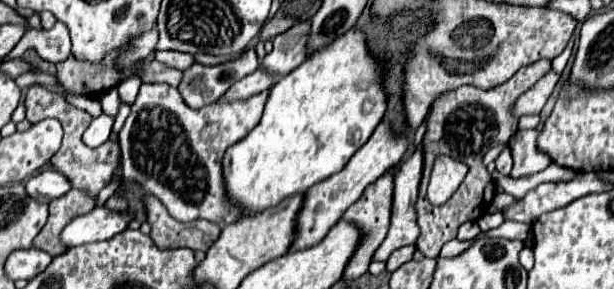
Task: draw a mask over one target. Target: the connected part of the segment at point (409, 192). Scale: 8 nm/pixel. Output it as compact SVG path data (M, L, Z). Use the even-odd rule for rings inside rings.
M422 145L416 147L414 155L400 165L394 173L394 205L392 221L386 239L374 253L374 261L386 261L392 251L404 245L414 245L418 239L414 203L418 197L418 183L422 173Z

